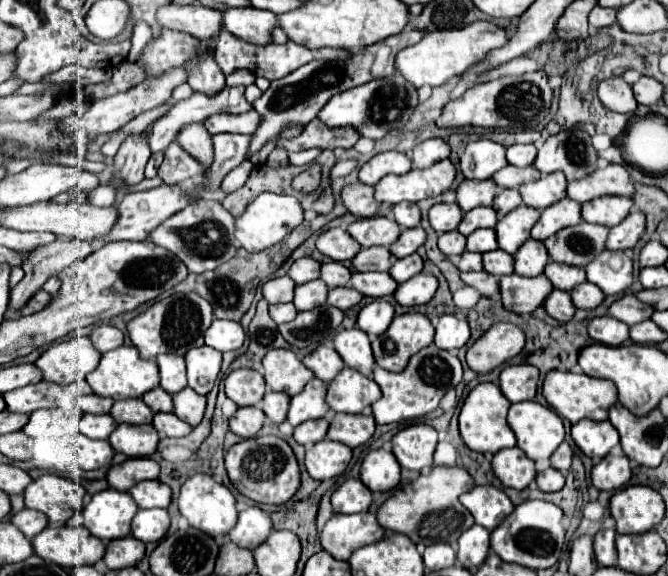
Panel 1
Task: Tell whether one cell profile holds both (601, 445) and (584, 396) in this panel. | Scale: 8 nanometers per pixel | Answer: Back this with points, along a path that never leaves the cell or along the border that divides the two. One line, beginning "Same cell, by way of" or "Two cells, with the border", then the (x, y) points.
Two cells, with the border (573, 425), (577, 424), (577, 422), (580, 422), (584, 419), (594, 420), (595, 422), (608, 421)

